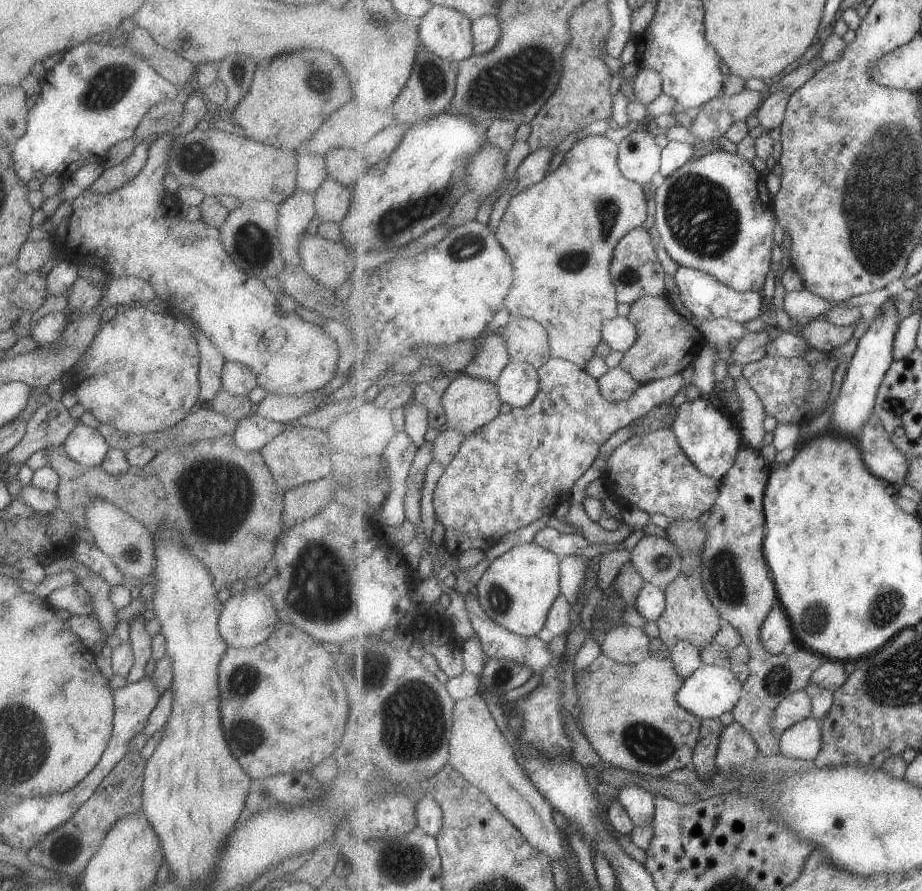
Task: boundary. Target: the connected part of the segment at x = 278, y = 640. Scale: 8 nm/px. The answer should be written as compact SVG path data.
M279 624L263 641L253 648L225 648L219 664L219 710L223 722L223 736L235 760L249 778L263 780L271 774L281 772L305 772L327 758L339 744L345 726L345 688L341 684L343 677L321 643L295 628L292 624Z

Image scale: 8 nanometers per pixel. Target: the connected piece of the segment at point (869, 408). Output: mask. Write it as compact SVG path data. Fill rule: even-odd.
M890 296L881 307L881 313L877 318L871 320L869 329L857 342L857 348L853 352L850 367L848 368L842 386L834 403L831 405L832 418L831 428L835 428L835 432L845 434L847 437L856 439L860 432L867 426L867 420L871 420L874 415L876 398L886 378L887 372L890 371L891 364L894 363L894 344L899 325L900 318L897 306L893 304L893 298Z

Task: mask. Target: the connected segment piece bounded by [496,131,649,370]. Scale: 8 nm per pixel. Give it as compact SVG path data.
M601 131L596 134L583 137L574 142L572 148L565 154L565 157L557 170L549 173L539 184L519 192L514 195L501 218L499 226L496 230L496 236L499 242L506 248L513 260L515 268L515 280L511 286L510 295L506 298L506 308L511 318L528 318L533 319L542 324L548 332L552 356L559 359L565 359L569 362L578 364L581 368L587 366L587 362L595 356L595 348L597 344L603 341L603 324L607 320L613 320L619 316L617 312L618 293L615 286L614 278L611 276L611 261L614 259L614 250L618 246L619 241L631 232L634 228L643 227L647 220L647 198L643 192L643 185L632 181L623 174L622 168L619 166L619 142L613 140L612 136Z

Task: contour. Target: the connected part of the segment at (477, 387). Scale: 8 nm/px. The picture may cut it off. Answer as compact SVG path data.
M467 374L452 381L451 386L443 395L442 402L447 412L448 428L453 428L465 436L487 426L501 414L499 412L501 412L502 397L499 394L498 385L489 380L477 380Z

